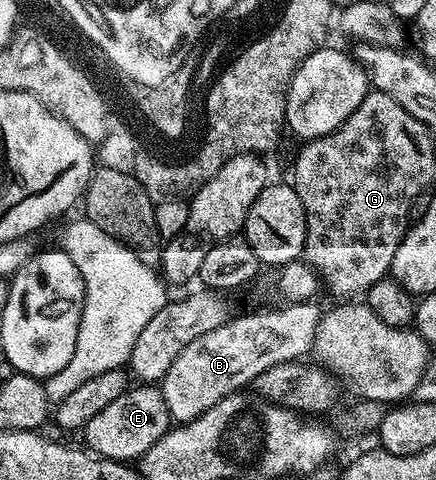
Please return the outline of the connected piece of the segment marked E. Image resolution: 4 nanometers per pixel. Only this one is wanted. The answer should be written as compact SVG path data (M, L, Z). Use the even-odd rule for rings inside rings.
M150 382L138 387L142 388L127 387L126 392L116 398L116 402L104 406L100 414L96 414L86 423L84 435L89 451L108 460L134 462L146 453L148 446L152 446L165 432L170 431L170 411L161 387Z

